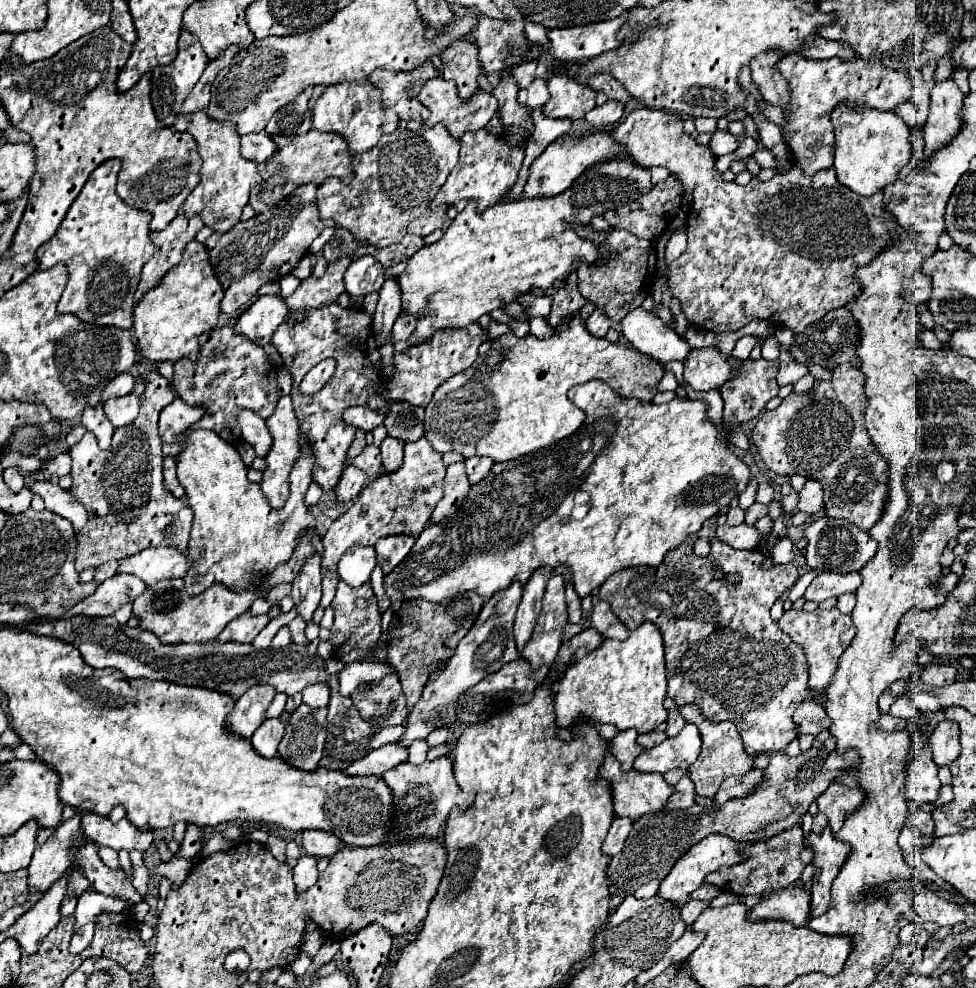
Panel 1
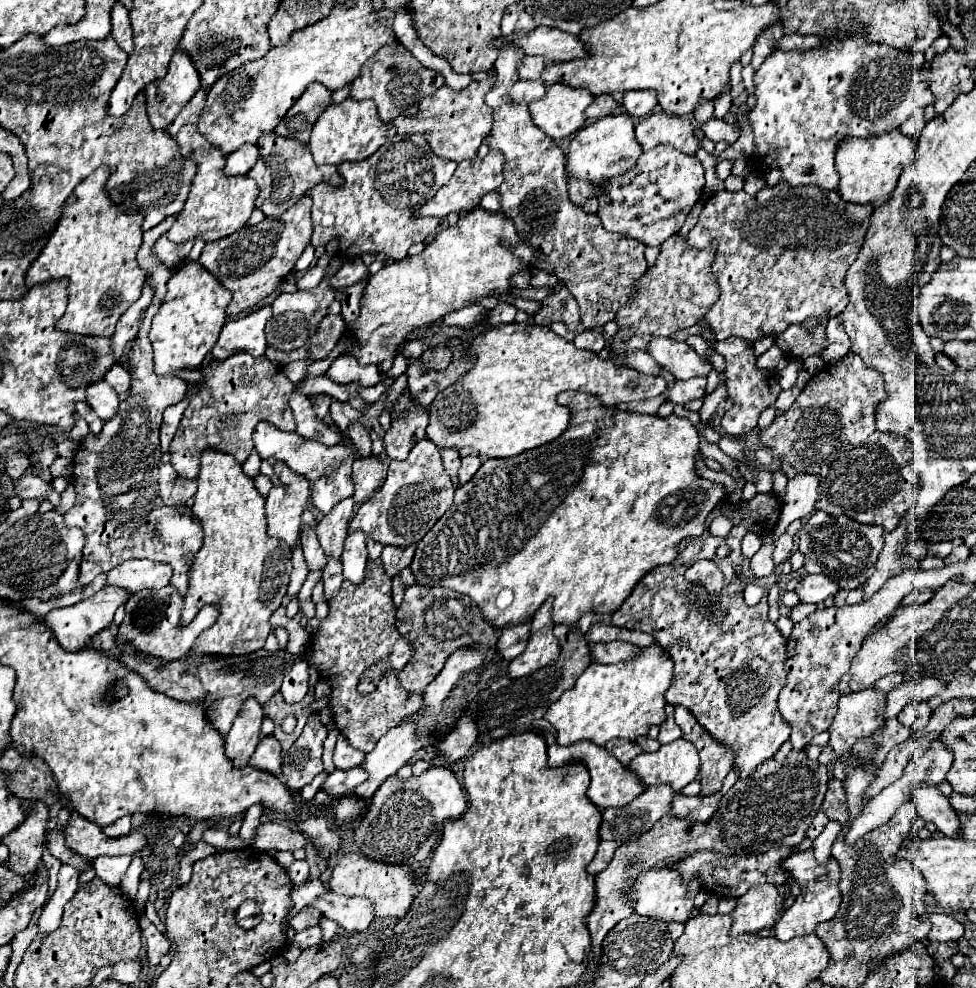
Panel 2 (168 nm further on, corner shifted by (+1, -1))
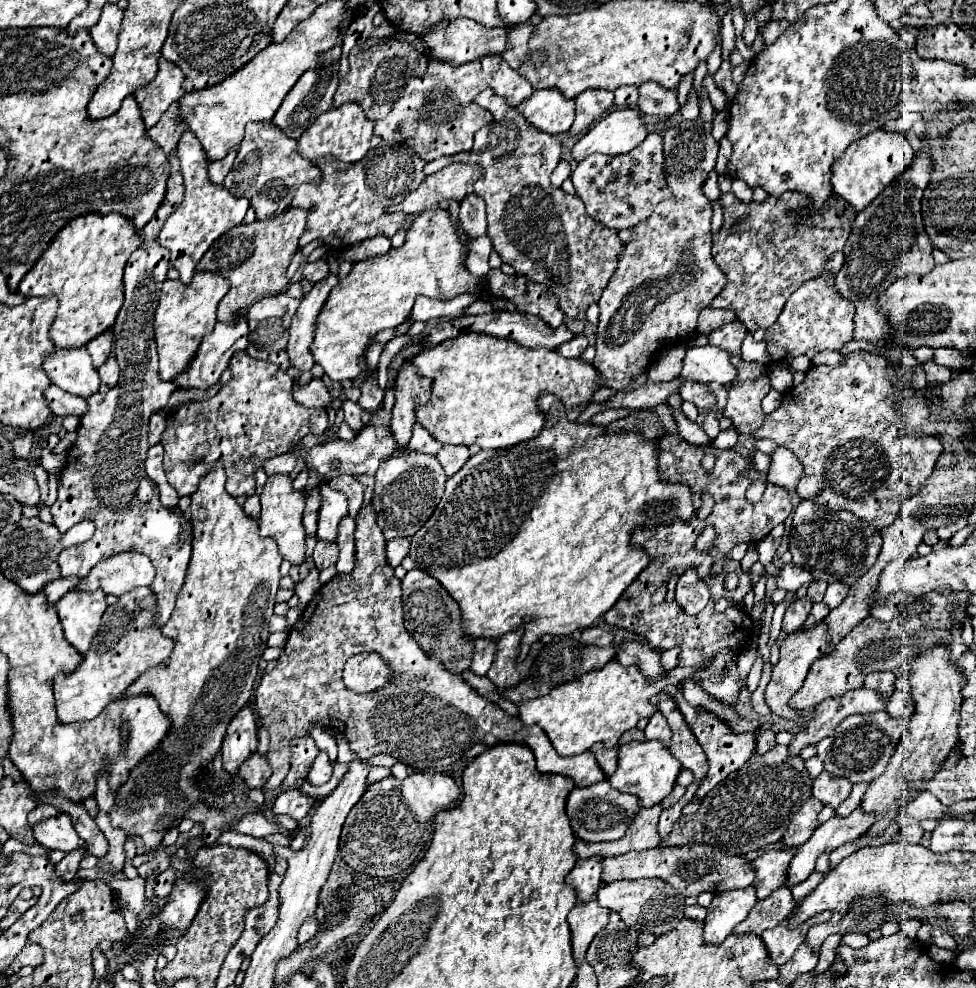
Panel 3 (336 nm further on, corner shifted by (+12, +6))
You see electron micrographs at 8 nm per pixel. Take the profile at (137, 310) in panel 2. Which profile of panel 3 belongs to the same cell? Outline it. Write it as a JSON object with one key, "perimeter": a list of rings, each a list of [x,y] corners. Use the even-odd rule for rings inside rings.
{"perimeter":[[[108,330],[104,336],[98,336],[96,340],[88,342],[86,344],[86,350],[90,352],[90,356],[94,360],[94,366],[100,368],[102,362],[108,358],[110,350],[112,350],[112,330]]]}

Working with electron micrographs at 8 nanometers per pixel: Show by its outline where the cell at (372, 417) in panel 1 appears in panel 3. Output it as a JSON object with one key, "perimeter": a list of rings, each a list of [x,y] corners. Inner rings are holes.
{"perimeter":[[[312,378],[306,386],[294,382],[292,396],[294,396],[294,400],[298,404],[308,406],[308,408],[312,408],[312,406],[316,406],[316,408],[328,408],[328,404],[330,404],[330,394],[328,394],[324,382],[318,380],[318,378]]]}

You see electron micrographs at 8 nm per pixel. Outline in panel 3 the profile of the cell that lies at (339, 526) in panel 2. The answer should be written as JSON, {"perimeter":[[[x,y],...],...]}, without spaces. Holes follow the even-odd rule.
{"perimeter":[[[318,540],[312,558],[314,558],[314,566],[316,566],[318,570],[324,570],[324,568],[328,568],[328,566],[334,566],[336,560],[338,560],[338,546],[336,546],[336,544],[322,544],[322,542]]]}

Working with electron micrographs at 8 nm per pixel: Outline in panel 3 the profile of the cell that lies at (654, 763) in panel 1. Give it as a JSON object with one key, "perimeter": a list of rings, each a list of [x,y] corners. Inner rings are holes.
{"perimeter":[[[656,740],[628,742],[628,744],[620,746],[618,770],[608,780],[610,780],[612,788],[636,796],[640,808],[652,808],[654,804],[662,802],[672,792],[672,788],[676,786],[676,776],[678,776],[680,766],[682,764],[670,754],[670,750],[664,748]]]}

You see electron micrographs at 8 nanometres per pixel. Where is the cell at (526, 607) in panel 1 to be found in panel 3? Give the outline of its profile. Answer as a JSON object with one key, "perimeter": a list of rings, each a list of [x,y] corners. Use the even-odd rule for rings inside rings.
{"perimeter":[[[484,638],[476,640],[470,670],[478,676],[484,676],[492,664],[492,660],[494,660],[494,654],[496,654],[496,642],[494,640],[484,640]]]}

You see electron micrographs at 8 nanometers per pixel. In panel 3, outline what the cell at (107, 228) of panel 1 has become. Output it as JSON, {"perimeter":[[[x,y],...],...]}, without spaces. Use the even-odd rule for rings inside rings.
{"perimeter":[[[88,214],[72,220],[48,246],[36,268],[24,276],[18,292],[24,296],[56,296],[58,316],[52,324],[52,342],[60,350],[82,348],[114,326],[122,308],[122,272],[130,254],[142,246],[132,222],[118,214]]]}

